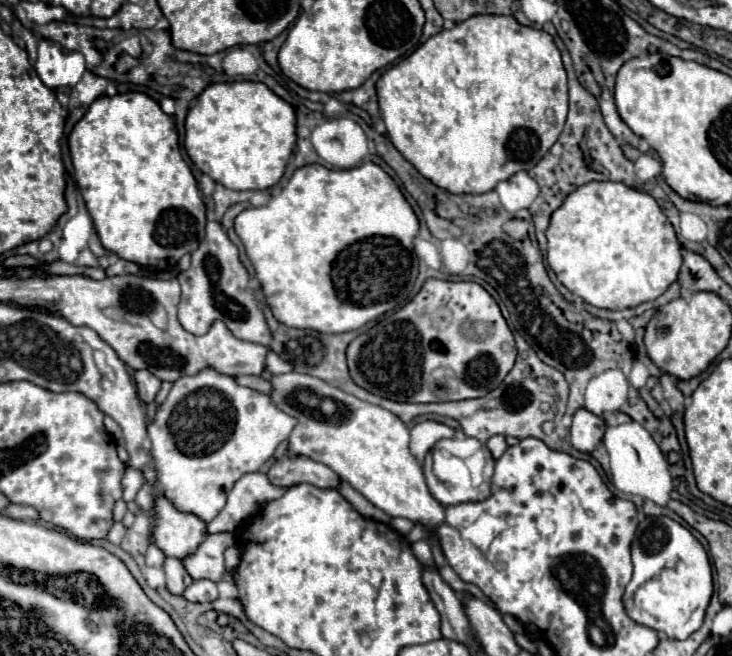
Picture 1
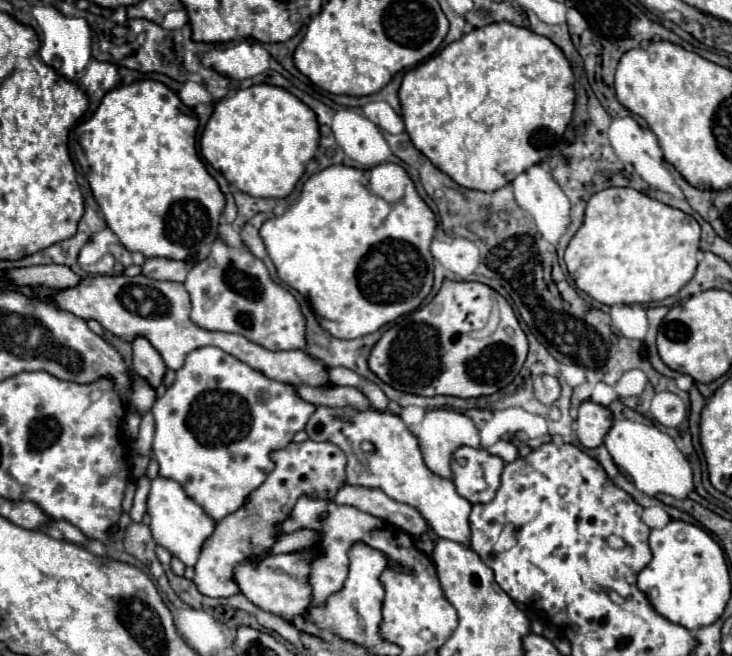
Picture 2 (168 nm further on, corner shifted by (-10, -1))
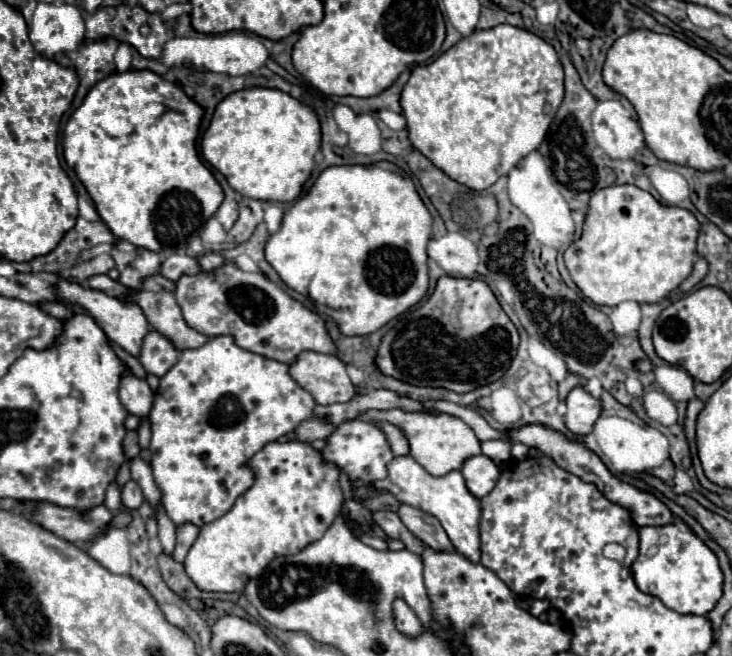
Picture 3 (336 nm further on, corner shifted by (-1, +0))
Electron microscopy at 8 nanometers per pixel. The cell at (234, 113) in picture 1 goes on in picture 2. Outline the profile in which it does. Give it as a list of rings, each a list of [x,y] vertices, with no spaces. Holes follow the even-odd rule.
[[[264,83],[264,85],[252,85],[248,89],[240,89],[236,95],[220,99],[216,103],[214,113],[202,133],[200,151],[204,159],[240,191],[252,197],[284,199],[294,191],[296,183],[304,175],[308,161],[314,157],[318,149],[318,141],[320,141],[320,131],[318,131],[316,113],[308,105],[304,105],[298,97],[294,97],[290,91]]]

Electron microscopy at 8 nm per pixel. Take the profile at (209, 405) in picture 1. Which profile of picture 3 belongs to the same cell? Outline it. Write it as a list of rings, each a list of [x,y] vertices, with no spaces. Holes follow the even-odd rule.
[[[215,336],[201,348],[183,350],[177,364],[161,378],[161,386],[155,392],[155,402],[149,412],[149,450],[153,476],[163,492],[163,508],[177,526],[185,522],[203,526],[225,514],[237,496],[255,482],[255,472],[249,466],[253,454],[267,442],[293,432],[299,422],[313,416],[317,402],[309,392],[297,386],[287,368],[287,364],[239,348],[229,336]]]

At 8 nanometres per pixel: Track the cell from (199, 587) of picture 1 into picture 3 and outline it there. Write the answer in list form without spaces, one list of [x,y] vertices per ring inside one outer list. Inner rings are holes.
[[[269,442],[253,458],[251,468],[255,470],[255,484],[241,494],[233,508],[221,518],[201,526],[197,540],[189,548],[183,562],[187,576],[203,592],[243,592],[249,578],[259,576],[275,556],[295,554],[309,542],[315,542],[333,524],[343,504],[343,490],[339,484],[339,470],[327,462],[319,450],[303,442]]]

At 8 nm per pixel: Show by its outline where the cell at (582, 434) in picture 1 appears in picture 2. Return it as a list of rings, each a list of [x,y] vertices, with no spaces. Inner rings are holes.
[[[590,399],[584,401],[578,407],[578,417],[576,417],[578,441],[588,449],[602,445],[604,435],[612,427],[612,421],[614,421],[614,417],[608,407],[602,407]]]

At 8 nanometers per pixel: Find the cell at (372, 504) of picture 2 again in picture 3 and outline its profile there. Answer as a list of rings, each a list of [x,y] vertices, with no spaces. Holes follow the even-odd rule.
[[[401,504],[399,506],[399,518],[401,522],[417,536],[421,538],[425,544],[429,544],[435,550],[455,550],[445,534],[445,530],[441,530],[441,524],[437,522],[437,518],[433,518],[431,514],[409,506],[409,504]]]

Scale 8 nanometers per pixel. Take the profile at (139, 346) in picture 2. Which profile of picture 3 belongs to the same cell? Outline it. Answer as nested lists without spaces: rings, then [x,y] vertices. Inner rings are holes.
[[[57,278],[55,286],[57,286],[57,298],[59,298],[61,302],[65,302],[65,304],[69,304],[69,302],[81,304],[83,308],[87,308],[87,310],[91,312],[91,316],[97,320],[97,324],[103,328],[103,332],[105,332],[111,340],[115,340],[125,352],[129,352],[131,356],[139,356],[139,354],[141,354],[143,340],[145,340],[147,332],[149,332],[149,324],[147,324],[147,320],[145,320],[141,308],[123,304],[123,302],[119,302],[117,298],[113,298],[113,296],[107,296],[107,294],[97,292],[97,290],[91,290],[91,288],[83,288],[83,286],[73,284],[73,282],[69,282],[69,280],[63,280],[63,278]]]

